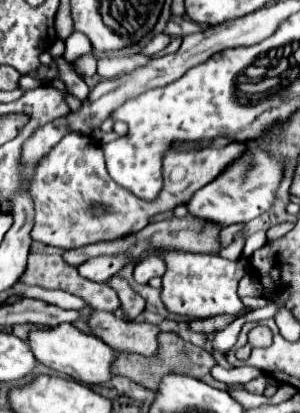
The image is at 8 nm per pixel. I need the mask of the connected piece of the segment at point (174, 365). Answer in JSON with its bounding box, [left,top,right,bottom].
[112,332,226,390]

